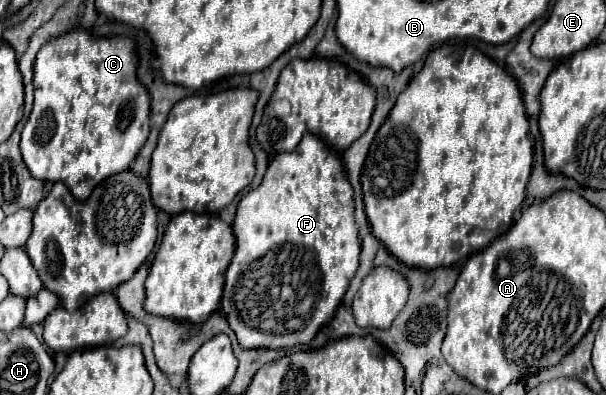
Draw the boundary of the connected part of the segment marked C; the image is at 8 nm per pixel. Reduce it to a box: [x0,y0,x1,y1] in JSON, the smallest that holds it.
[21,30,149,200]

